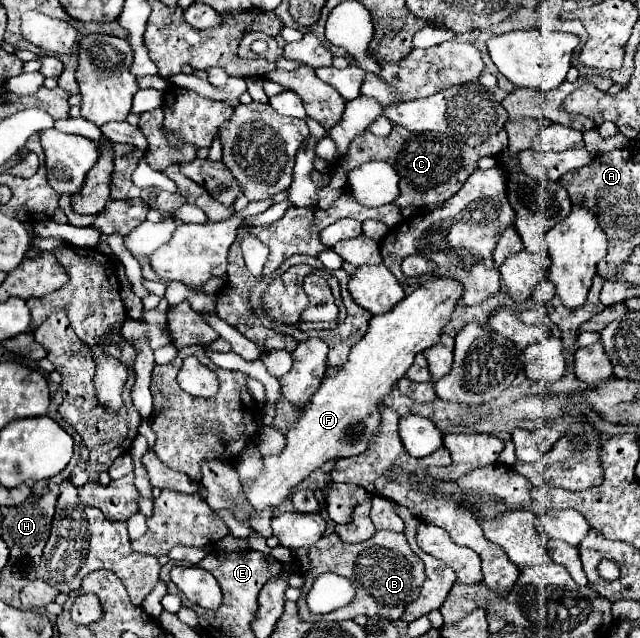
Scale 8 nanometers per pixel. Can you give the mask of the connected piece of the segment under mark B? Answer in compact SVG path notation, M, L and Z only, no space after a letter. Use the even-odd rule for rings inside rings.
M379 530L375 532L367 542L359 544L345 544L339 540L339 536L325 534L321 540L309 548L297 548L293 550L293 562L297 568L297 574L305 578L305 584L301 586L301 598L297 600L299 616L307 622L321 622L321 620L353 620L359 614L365 616L383 616L391 622L399 620L405 612L405 608L419 596L421 584L425 582L425 564L415 552L409 548L403 532L391 532L391 530ZM323 572L335 572L341 576L347 576L355 590L355 602L341 608L333 614L309 614L305 596L313 584L313 580Z

